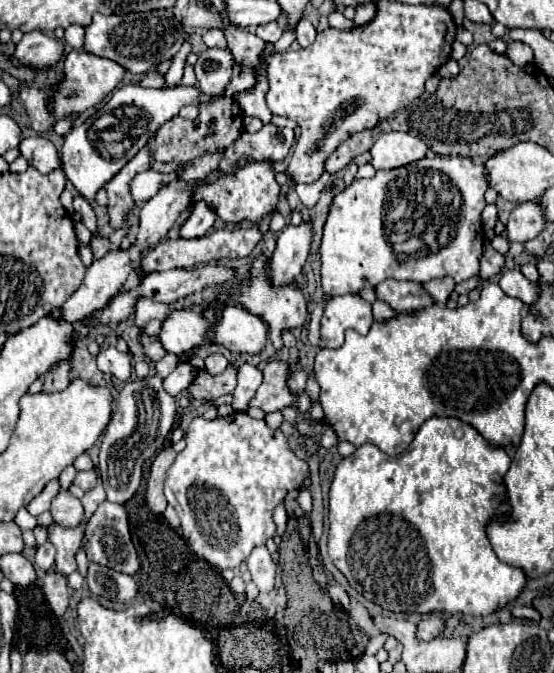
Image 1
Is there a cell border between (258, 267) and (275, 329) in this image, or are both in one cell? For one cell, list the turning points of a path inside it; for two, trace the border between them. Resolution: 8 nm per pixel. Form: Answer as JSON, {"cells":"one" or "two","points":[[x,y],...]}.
{"cells":"one","points":[[267,298]]}

